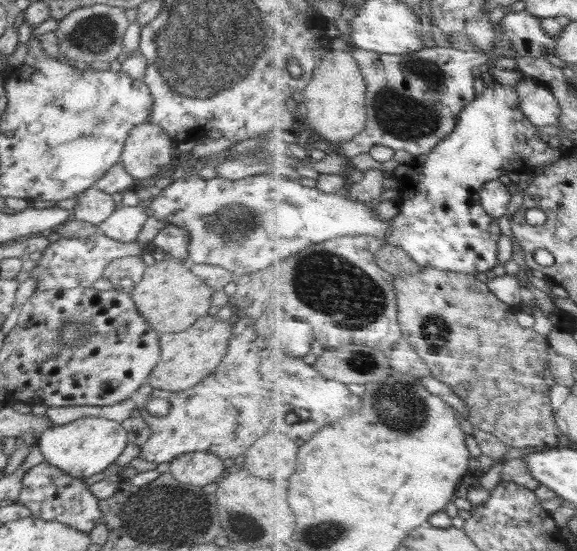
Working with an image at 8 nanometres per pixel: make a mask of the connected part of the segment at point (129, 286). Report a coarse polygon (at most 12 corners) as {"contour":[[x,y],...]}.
{"contour":[[140,256],[107,263],[103,277],[131,295],[145,269]]}

